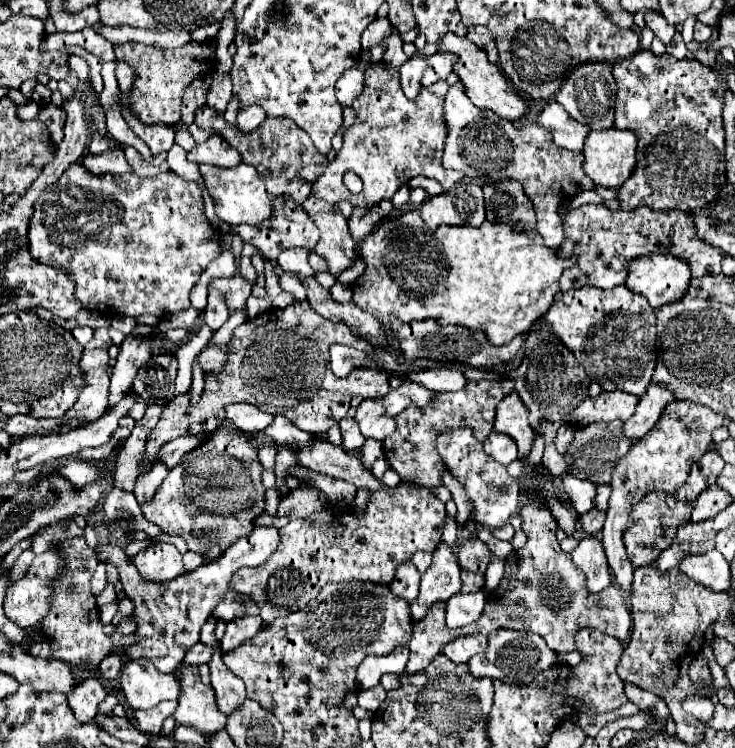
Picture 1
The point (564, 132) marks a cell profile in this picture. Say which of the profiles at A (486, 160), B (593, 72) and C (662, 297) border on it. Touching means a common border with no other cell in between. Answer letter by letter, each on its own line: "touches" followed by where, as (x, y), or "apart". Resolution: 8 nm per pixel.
A: touches (553, 141)
B: touches (571, 115)
C: apart

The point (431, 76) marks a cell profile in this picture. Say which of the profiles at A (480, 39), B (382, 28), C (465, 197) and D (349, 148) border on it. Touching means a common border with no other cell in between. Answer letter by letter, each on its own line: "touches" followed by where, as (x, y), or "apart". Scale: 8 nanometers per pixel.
A: apart
B: apart
C: apart
D: touches (434, 82)

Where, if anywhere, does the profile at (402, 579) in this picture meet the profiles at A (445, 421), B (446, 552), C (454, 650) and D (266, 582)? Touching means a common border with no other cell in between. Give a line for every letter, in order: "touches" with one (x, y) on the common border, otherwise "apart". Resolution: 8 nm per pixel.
A: apart
B: touches (417, 590)
C: apart
D: touches (396, 570)

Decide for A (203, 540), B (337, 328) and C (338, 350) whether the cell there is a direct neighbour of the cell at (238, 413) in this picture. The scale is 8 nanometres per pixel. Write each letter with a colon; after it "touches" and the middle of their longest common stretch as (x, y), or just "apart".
A: touches (237, 427)
B: touches (246, 403)
C: apart

